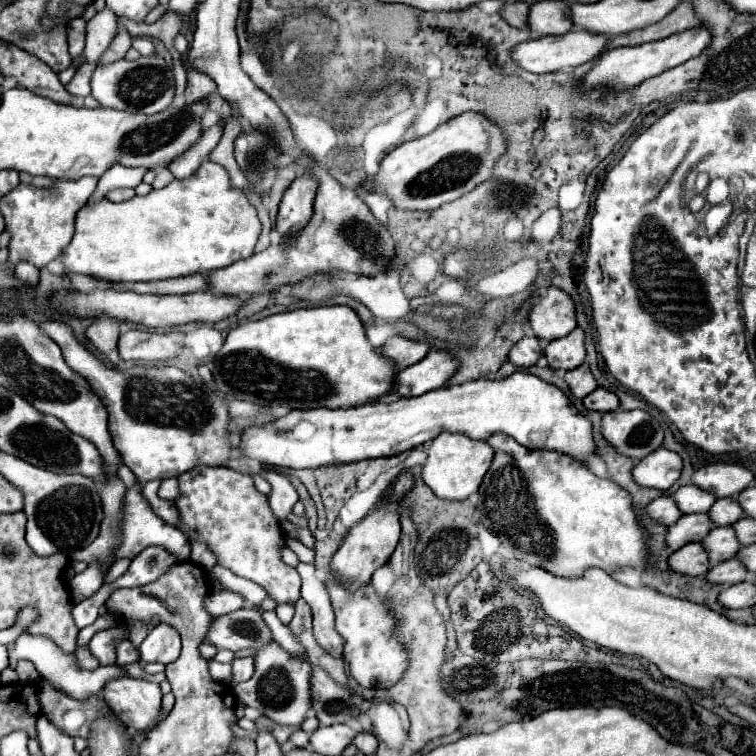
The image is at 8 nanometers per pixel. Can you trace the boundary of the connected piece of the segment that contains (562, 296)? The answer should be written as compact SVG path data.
M551 286L547 294L531 308L529 324L541 340L567 336L577 326L573 298L561 288Z

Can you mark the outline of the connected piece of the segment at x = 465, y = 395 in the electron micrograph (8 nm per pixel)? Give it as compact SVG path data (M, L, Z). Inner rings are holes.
M431 350L415 366L401 370L395 376L391 392L383 396L385 400L401 400L369 402L355 408L335 410L291 410L279 420L247 426L239 442L241 456L277 468L319 468L327 464L351 464L367 458L393 456L429 442L441 432L463 432L477 440L487 440L493 434L507 434L525 448L555 450L583 464L589 456L597 454L591 420L583 416L557 386L543 382L533 374L515 372L503 380L473 380L461 386L441 388L455 370L457 360L451 354Z

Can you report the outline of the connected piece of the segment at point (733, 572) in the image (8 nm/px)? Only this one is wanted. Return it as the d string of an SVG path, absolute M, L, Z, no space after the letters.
M737 558L725 560L725 562L713 566L707 572L707 580L715 582L715 584L723 584L723 586L731 586L735 582L743 582L745 576L747 576L747 568Z

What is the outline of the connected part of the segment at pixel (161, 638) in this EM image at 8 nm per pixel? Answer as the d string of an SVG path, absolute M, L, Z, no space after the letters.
M159 624L159 626L151 628L151 632L143 640L139 652L141 652L143 662L169 664L179 658L179 652L181 652L179 634L171 626Z

